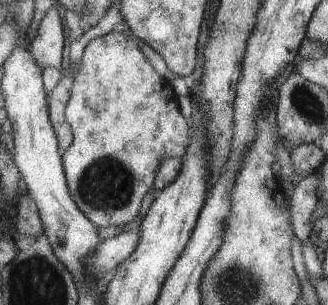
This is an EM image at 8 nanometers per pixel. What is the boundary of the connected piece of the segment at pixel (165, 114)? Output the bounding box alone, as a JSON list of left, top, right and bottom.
[63,32,192,227]

